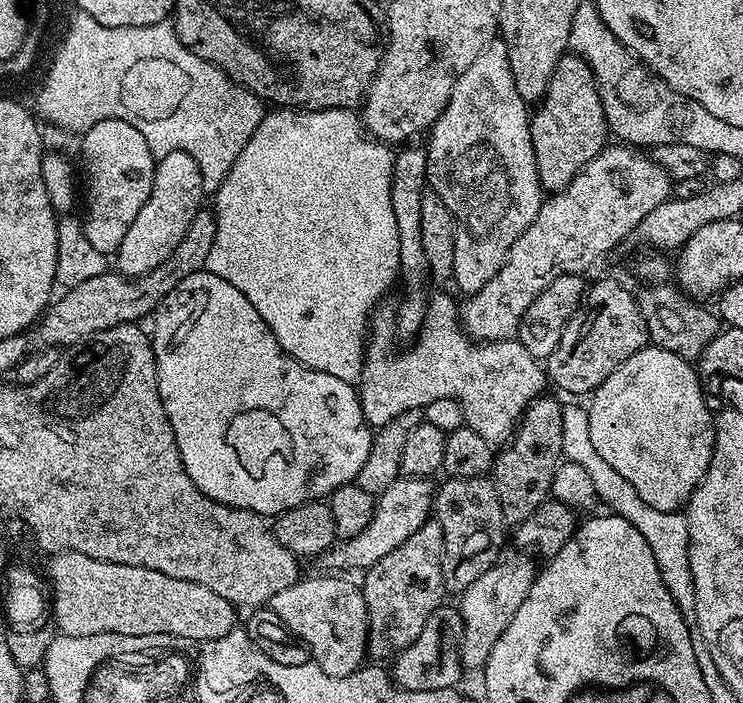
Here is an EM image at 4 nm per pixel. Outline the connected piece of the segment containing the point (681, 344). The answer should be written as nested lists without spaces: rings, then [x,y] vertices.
[[[652,282],[641,292],[635,293],[636,304],[640,308],[642,318],[646,322],[648,339],[662,350],[670,350],[670,354],[678,354],[678,358],[689,362],[700,359],[702,350],[722,330],[722,321],[715,311],[703,308],[703,303],[689,298],[679,287],[668,282]]]

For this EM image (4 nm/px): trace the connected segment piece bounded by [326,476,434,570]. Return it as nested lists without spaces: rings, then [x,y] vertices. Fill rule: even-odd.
[[[404,476],[395,480],[381,496],[376,497],[376,509],[370,518],[370,526],[366,526],[366,530],[362,530],[362,534],[358,534],[354,539],[337,543],[328,549],[326,561],[328,560],[329,566],[332,567],[329,569],[367,570],[374,566],[374,562],[386,558],[390,550],[402,546],[402,542],[406,542],[406,538],[410,538],[410,534],[414,534],[414,530],[418,530],[418,526],[422,526],[433,515],[434,484],[432,483],[431,479],[415,476]]]

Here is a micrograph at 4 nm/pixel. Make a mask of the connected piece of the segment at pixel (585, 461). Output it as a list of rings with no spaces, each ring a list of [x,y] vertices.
[[[567,404],[562,407],[562,450],[563,459],[577,463],[586,470],[591,485],[596,491],[596,499],[600,504],[608,504],[607,511],[613,516],[626,518],[642,538],[646,538],[646,546],[654,553],[654,562],[658,562],[658,574],[662,574],[662,582],[670,590],[670,594],[680,605],[680,612],[686,618],[692,616],[694,610],[694,574],[690,574],[690,554],[688,553],[688,517],[683,511],[667,512],[655,509],[649,503],[638,498],[638,490],[622,478],[594,450],[594,442],[590,442],[590,418],[587,407],[580,404]]]

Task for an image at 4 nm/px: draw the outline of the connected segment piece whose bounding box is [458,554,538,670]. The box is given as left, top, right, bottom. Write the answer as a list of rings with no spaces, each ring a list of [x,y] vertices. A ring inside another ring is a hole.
[[[528,554],[516,555],[520,556],[501,559],[493,568],[486,570],[486,574],[482,574],[478,582],[470,582],[468,589],[459,597],[460,617],[464,620],[460,662],[465,669],[483,669],[490,658],[490,650],[494,650],[498,638],[502,638],[502,630],[510,626],[514,614],[518,614],[518,606],[522,606],[522,602],[526,602],[526,594],[530,594],[538,571],[537,561]]]

